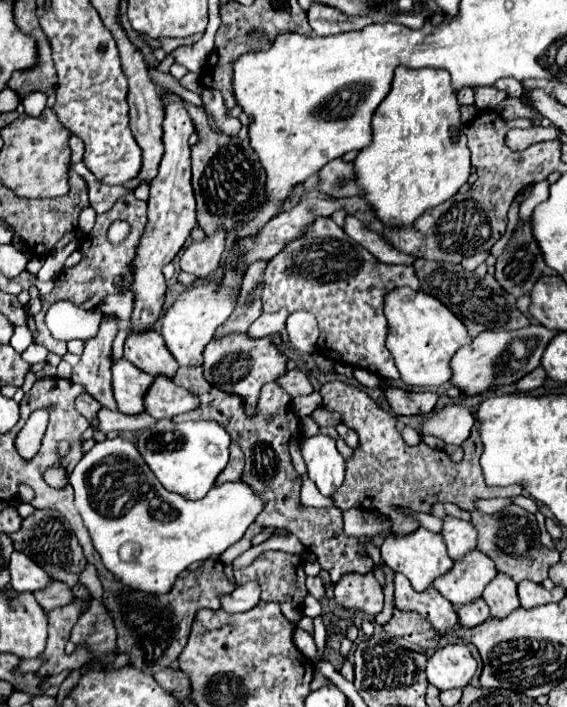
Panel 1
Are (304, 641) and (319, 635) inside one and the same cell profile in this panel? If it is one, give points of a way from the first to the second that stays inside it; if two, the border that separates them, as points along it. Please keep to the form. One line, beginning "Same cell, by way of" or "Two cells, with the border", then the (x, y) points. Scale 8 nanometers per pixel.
Two cells, with the border (313, 634), (315, 644), (318, 650), (317, 658), (313, 662)

